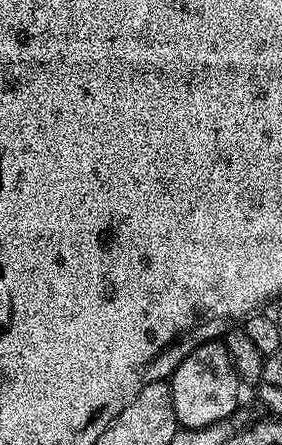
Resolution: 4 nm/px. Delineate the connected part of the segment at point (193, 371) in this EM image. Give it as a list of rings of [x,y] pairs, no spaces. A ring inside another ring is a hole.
[[[211,340],[198,346],[173,370],[170,377],[174,414],[181,429],[205,428],[208,424],[223,421],[236,408],[239,392],[242,391],[240,379],[232,365],[230,354],[220,340]]]

